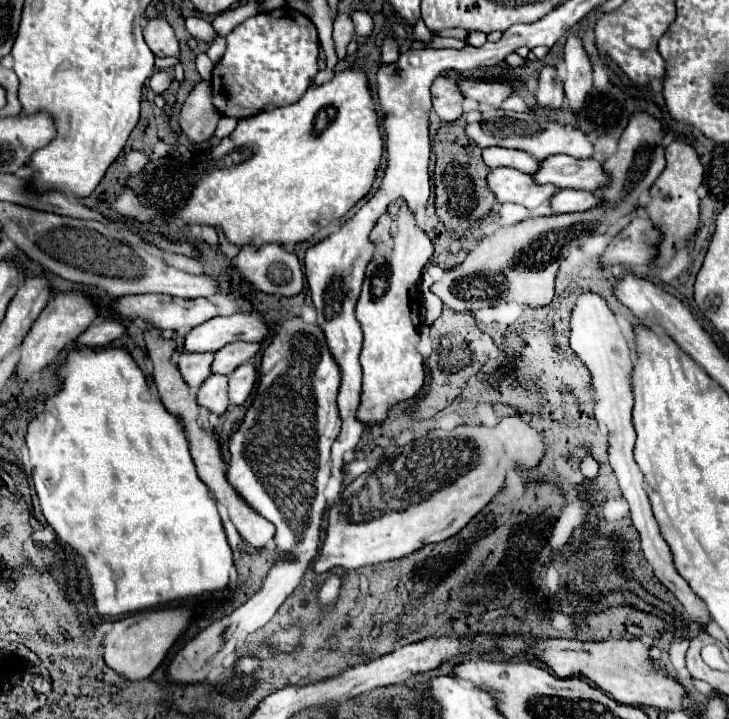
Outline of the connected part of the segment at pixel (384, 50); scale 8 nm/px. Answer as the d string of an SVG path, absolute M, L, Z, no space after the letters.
M387 38L381 46L381 60L385 64L391 64L391 62L395 62L395 58L399 58L399 48L391 38Z

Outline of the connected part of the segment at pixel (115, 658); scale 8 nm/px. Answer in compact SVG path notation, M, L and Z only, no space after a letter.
M187 606L151 610L151 612L127 616L123 620L115 620L113 628L103 638L105 664L125 680L143 680L151 676L151 672L163 662L173 642L185 632L189 620L191 620L191 608Z

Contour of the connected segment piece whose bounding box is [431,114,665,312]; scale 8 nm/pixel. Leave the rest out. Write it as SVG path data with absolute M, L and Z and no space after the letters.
M633 114L619 140L617 152L603 162L609 180L593 192L601 200L597 206L583 212L527 218L519 224L499 228L495 234L485 236L459 266L447 270L445 276L431 286L431 292L439 296L447 308L459 312L473 312L497 306L499 302L521 302L527 306L549 304L563 248L581 236L605 234L613 224L625 222L639 208L643 196L665 168L665 146L661 140L661 124L655 118L649 114Z

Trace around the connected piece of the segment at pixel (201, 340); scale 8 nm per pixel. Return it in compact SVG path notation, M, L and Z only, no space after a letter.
M233 314L233 316L215 316L205 324L193 328L185 336L183 352L217 352L225 344L243 340L243 342L261 342L267 336L267 326L259 314Z

